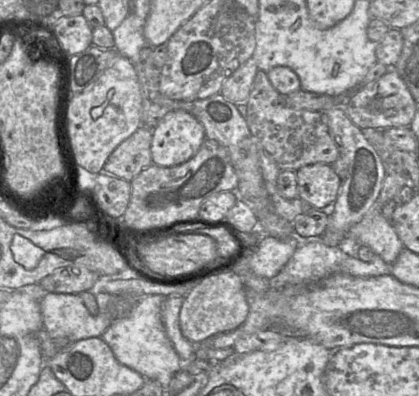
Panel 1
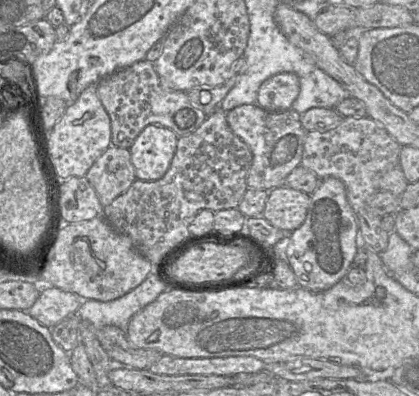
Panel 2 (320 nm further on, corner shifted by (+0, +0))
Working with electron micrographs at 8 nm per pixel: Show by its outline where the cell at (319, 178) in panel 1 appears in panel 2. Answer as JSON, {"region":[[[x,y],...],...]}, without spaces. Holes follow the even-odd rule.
{"region":[[[285,185],[268,193],[263,217],[275,227],[292,232],[306,219],[311,195]]]}

